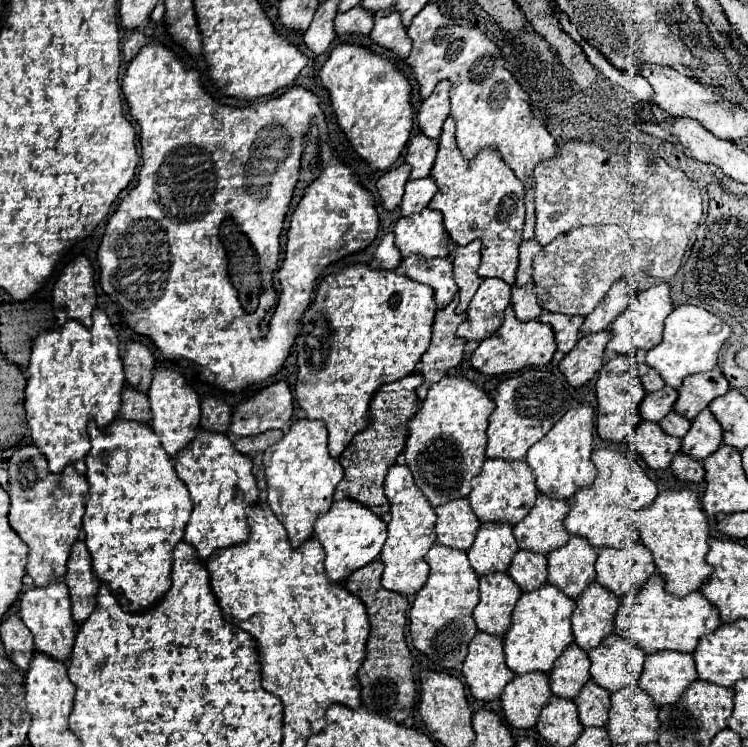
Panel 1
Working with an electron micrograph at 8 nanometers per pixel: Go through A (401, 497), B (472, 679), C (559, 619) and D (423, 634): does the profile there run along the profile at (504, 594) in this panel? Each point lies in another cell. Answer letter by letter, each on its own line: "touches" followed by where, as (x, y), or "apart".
A: apart
B: touches (490, 633)
C: touches (511, 614)
D: touches (476, 605)

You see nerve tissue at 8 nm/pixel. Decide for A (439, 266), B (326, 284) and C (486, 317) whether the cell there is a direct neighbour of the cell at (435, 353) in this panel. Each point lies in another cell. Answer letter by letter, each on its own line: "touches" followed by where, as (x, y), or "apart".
A: touches (447, 304)
B: touches (430, 339)
C: touches (457, 328)

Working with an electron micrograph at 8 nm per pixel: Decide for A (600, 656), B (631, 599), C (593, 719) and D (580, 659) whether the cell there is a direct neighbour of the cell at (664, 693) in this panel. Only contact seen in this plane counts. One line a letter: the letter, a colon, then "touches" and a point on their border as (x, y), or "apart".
A: touches (643, 663)
B: touches (669, 650)
C: apart
D: apart

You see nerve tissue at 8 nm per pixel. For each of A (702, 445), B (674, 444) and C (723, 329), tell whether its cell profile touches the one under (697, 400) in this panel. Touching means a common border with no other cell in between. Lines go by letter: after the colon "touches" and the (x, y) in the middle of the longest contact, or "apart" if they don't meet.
A: touches (698, 413)
B: apart
C: touches (695, 373)

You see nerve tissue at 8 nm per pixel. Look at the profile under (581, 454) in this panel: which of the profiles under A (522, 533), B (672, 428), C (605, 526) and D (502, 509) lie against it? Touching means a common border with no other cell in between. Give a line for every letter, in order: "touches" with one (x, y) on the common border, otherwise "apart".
A: touches (553, 497)
B: apart
C: touches (593, 478)
D: touches (533, 474)

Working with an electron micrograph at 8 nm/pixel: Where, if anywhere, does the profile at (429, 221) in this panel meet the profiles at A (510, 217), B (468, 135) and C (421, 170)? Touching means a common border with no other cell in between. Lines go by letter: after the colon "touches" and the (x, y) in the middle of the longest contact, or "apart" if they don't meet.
A: touches (442, 219)
B: apart
C: apart

